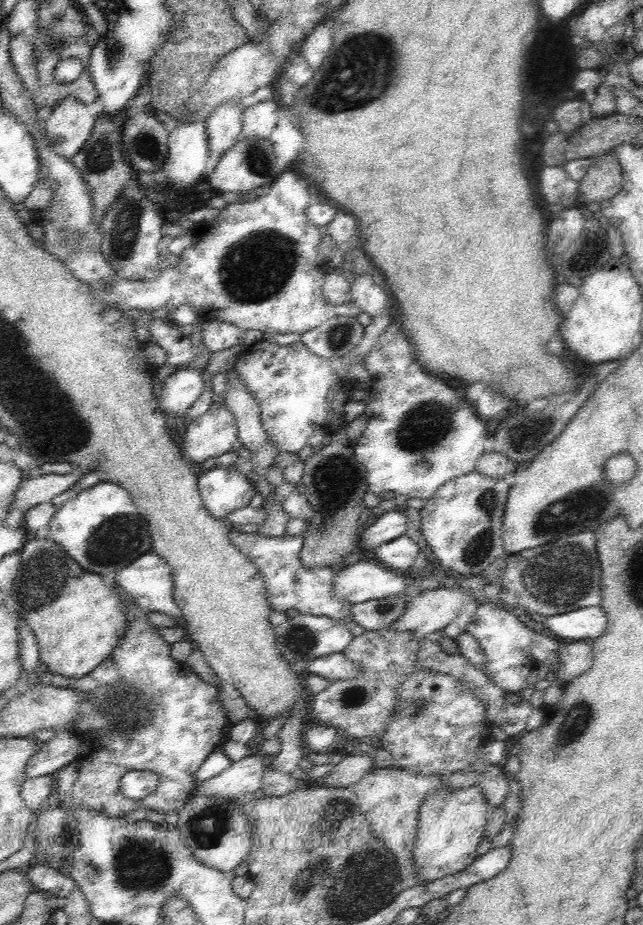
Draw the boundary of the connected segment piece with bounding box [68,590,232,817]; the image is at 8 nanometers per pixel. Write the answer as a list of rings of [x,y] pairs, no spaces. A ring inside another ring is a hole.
[[[125,592],[122,593],[122,599],[126,601],[126,617],[128,617],[128,628],[125,636],[120,640],[120,643],[116,645],[116,648],[106,656],[104,662],[100,662],[92,672],[88,673],[82,678],[71,679],[68,687],[80,693],[80,706],[78,706],[78,724],[72,731],[78,739],[80,739],[79,755],[76,760],[78,761],[78,778],[76,782],[72,784],[72,788],[68,790],[68,801],[72,801],[77,807],[88,809],[90,812],[100,812],[102,815],[122,817],[124,814],[132,812],[139,808],[144,810],[156,810],[160,813],[172,813],[179,812],[179,809],[186,802],[186,799],[190,797],[190,794],[196,789],[198,782],[195,779],[195,772],[199,766],[206,760],[206,757],[212,750],[218,748],[226,741],[226,736],[231,731],[232,722],[227,717],[227,713],[224,712],[220,701],[218,700],[217,687],[213,684],[204,682],[200,677],[191,675],[187,665],[180,662],[176,662],[171,657],[171,644],[164,641],[164,638],[160,635],[160,632],[156,629],[156,626],[152,625],[149,621],[147,613],[144,612],[139,606],[133,602],[130,596],[127,596]],[[133,770],[145,770],[154,771],[159,775],[159,783],[154,792],[147,794],[143,799],[129,799],[123,795],[120,790],[121,778],[130,771]]]

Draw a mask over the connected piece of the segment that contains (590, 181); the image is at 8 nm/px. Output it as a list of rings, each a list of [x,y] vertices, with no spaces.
[[[608,152],[592,162],[586,176],[579,181],[580,202],[593,203],[612,200],[620,192],[623,172],[616,154]]]

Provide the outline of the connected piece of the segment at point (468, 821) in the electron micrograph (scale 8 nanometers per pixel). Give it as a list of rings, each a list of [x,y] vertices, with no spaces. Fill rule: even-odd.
[[[478,785],[466,789],[436,789],[424,799],[413,850],[420,882],[439,880],[464,871],[478,857],[476,849],[488,833],[487,800]]]

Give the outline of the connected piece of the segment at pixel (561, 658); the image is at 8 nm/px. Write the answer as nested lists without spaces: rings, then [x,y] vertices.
[[[591,641],[570,642],[560,646],[556,653],[559,662],[558,670],[554,671],[552,679],[563,685],[577,676],[583,675],[593,663],[593,648]]]

